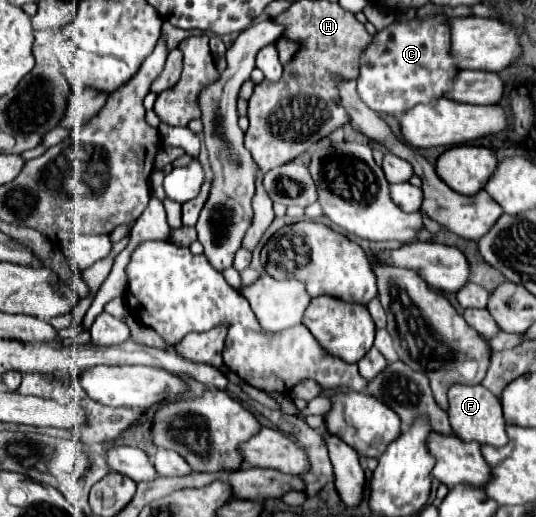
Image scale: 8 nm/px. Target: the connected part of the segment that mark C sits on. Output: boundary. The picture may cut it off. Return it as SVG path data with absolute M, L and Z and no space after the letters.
M436 16L424 20L414 18L410 22L394 22L374 36L374 44L364 52L364 58L360 59L360 74L357 79L358 96L368 108L378 114L400 116L416 104L434 102L444 96L458 68L454 68L454 64L450 64L450 56L446 56L446 48L450 48L450 32L446 32L446 24L442 24L442 20L446 18Z

